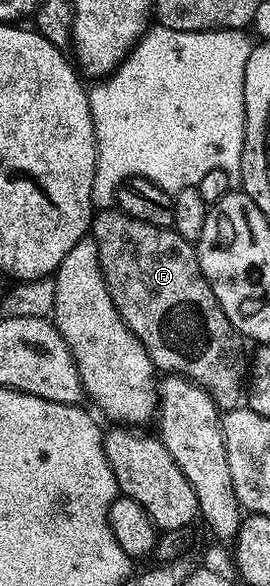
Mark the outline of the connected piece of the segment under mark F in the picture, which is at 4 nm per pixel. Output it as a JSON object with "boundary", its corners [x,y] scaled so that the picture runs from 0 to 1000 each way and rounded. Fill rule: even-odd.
{"boundary":[[[426,352],[367,357],[344,367],[333,403],[363,420],[370,457],[385,464],[385,480],[400,490],[400,500],[415,505],[422,522],[437,529],[444,541],[456,543],[463,556],[519,578],[526,590],[556,604],[570,626],[596,637],[648,638],[681,643],[685,648],[707,648],[737,662],[763,666],[763,672],[778,672],[778,679],[796,686],[800,695],[819,700],[856,700],[893,695],[896,684],[911,676],[911,643],[926,635],[926,614],[911,601],[904,608],[904,587],[911,589],[911,580],[907,575],[889,572],[889,565],[852,549],[852,543],[837,543],[837,529],[822,529],[807,509],[793,509],[793,495],[778,488],[778,481],[763,481],[763,474],[741,459],[741,442],[726,437],[715,411],[663,403],[652,398],[648,387],[589,389],[585,386],[556,386],[556,379],[511,379],[511,372],[481,372],[481,365],[448,362]]]}

